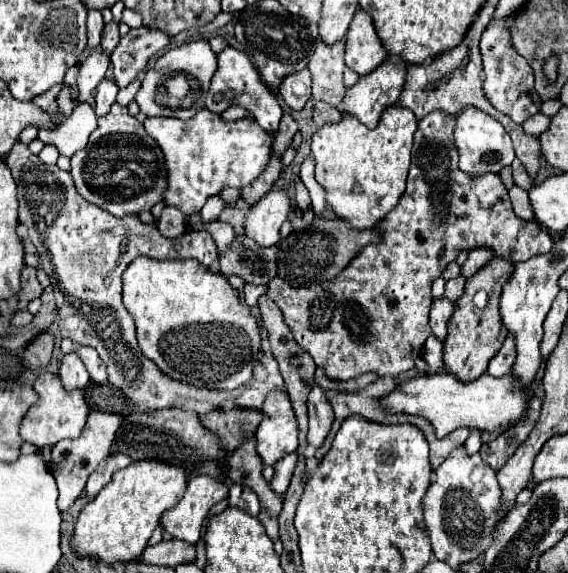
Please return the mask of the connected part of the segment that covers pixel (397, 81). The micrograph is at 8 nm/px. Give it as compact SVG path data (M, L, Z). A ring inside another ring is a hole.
M388 56L386 62L382 62L374 72L362 76L352 88L346 90L346 96L342 100L342 110L346 114L356 116L368 128L376 128L376 124L380 120L380 114L388 106L394 106L398 102L398 96L400 96L402 84L404 84L404 74L406 74L406 62L398 56Z

